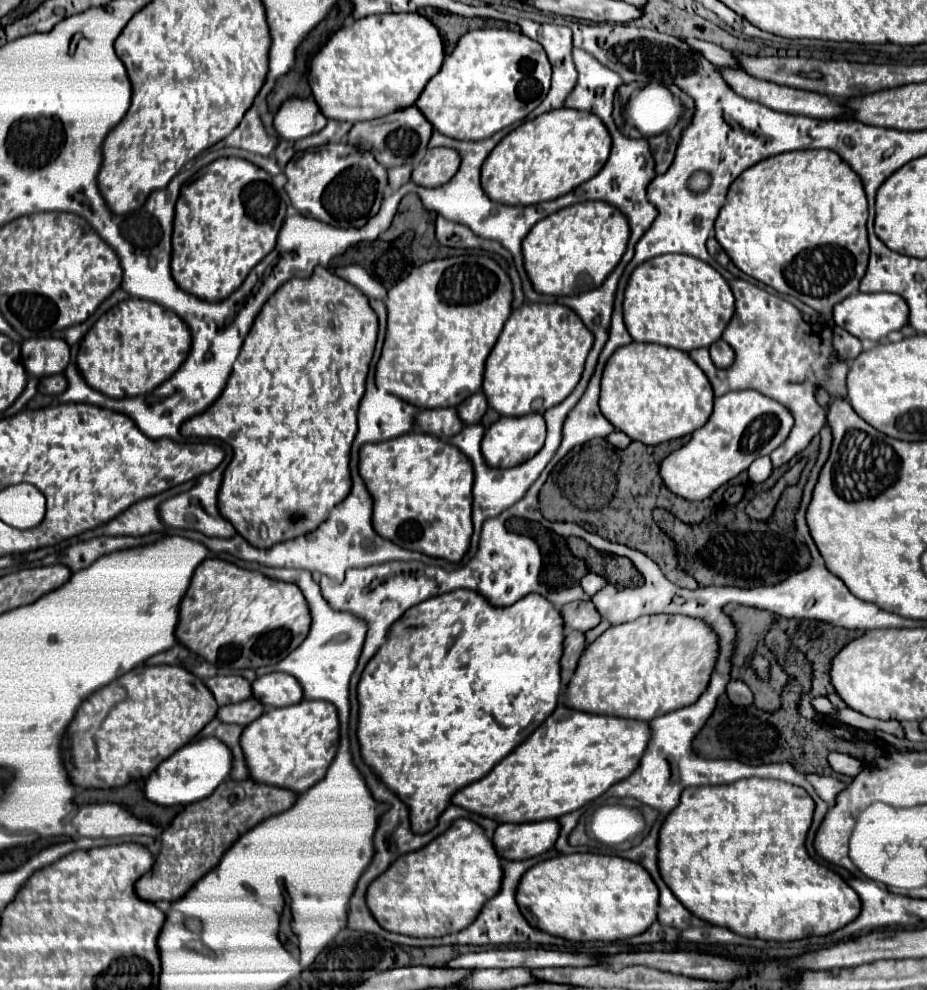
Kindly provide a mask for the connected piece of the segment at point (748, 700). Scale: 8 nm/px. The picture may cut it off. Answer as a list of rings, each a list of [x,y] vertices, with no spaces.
[[[730,681],[726,685],[726,695],[734,705],[752,705],[752,691],[742,681]]]

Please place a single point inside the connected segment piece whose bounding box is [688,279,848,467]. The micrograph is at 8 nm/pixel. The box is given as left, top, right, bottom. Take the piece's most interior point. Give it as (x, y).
(778, 354)

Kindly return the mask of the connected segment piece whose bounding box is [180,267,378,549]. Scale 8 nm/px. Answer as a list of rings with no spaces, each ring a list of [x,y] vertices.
[[[316,267],[314,273],[308,279],[290,279],[278,291],[264,303],[262,311],[254,319],[254,325],[250,329],[250,335],[244,339],[242,351],[238,353],[238,359],[232,367],[230,379],[226,387],[222,389],[222,395],[202,413],[196,415],[194,419],[188,419],[180,427],[182,437],[204,437],[204,439],[220,439],[228,443],[234,451],[232,461],[228,463],[222,479],[222,487],[218,491],[218,511],[222,511],[224,519],[230,519],[234,523],[234,529],[238,535],[242,535],[250,545],[254,547],[272,547],[274,543],[294,539],[298,535],[306,535],[314,531],[330,513],[334,505],[338,505],[346,495],[350,493],[350,471],[348,471],[348,461],[350,461],[350,445],[356,437],[356,413],[360,399],[364,395],[364,383],[368,375],[368,365],[374,355],[374,345],[376,345],[376,335],[378,335],[378,317],[368,305],[368,299],[364,293],[360,293],[354,285],[346,283],[344,279],[332,275],[324,267]]]

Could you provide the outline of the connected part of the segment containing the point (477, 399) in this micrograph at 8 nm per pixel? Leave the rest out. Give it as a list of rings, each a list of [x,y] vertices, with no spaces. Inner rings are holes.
[[[476,393],[472,395],[470,399],[466,399],[462,405],[456,407],[458,411],[458,417],[462,419],[464,425],[474,425],[482,419],[482,415],[486,413],[488,405],[486,405],[486,397],[482,393]]]

